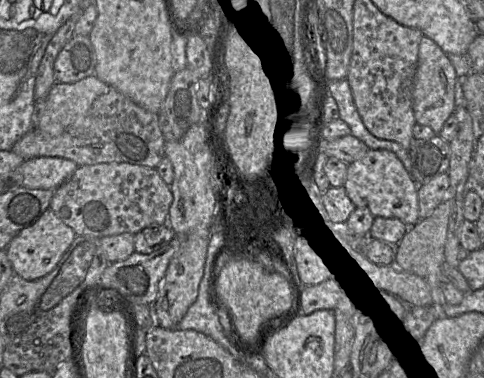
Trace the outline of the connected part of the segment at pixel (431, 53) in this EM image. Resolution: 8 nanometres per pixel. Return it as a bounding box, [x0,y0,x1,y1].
[412,35,457,134]

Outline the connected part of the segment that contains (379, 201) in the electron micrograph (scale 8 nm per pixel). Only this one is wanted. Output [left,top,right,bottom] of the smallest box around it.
[344,149,420,226]

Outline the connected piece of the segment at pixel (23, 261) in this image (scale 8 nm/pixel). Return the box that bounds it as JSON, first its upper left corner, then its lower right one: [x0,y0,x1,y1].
[5,208,75,281]

